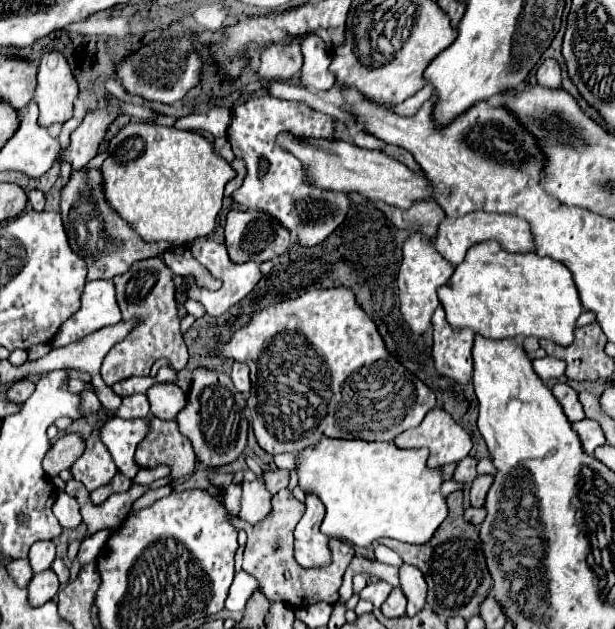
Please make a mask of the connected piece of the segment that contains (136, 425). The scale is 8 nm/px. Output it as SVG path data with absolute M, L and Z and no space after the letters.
M112 418L102 426L102 442L110 450L118 470L128 476L130 480L136 478L136 472L140 466L134 460L136 446L144 440L148 434L148 418L134 418L134 420L122 420Z

